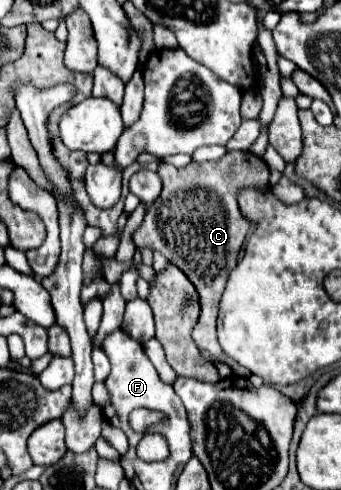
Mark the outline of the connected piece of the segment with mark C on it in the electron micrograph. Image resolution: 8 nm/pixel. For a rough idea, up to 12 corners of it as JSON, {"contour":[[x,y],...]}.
{"contour":[[231,150],[161,164],[135,246],[159,250],[201,296],[195,344],[233,374],[215,322],[251,224],[237,194],[269,166]]}

